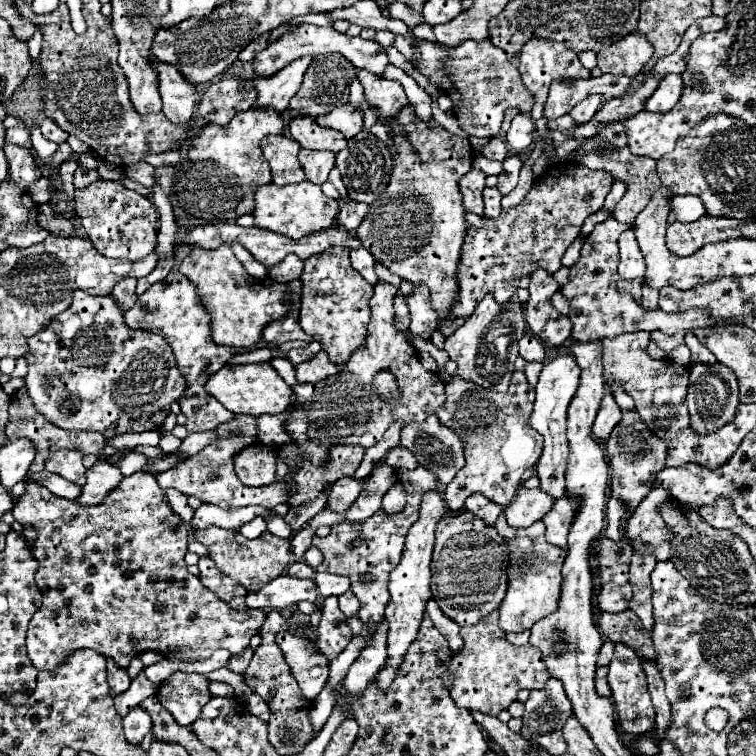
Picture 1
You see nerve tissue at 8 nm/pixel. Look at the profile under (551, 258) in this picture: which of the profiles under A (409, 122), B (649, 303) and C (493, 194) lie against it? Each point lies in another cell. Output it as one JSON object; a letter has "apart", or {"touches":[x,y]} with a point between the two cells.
{"A":{"touches":[457,277]},"B":"apart","C":{"touches":[494,218]}}

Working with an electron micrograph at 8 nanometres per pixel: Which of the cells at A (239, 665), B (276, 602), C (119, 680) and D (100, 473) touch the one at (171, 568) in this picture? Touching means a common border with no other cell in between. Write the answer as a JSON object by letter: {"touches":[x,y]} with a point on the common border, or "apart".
{"A":{"touches":[240,652]},"B":{"touches":[259,609]},"C":{"touches":[116,662]},"D":{"touches":[104,498]}}

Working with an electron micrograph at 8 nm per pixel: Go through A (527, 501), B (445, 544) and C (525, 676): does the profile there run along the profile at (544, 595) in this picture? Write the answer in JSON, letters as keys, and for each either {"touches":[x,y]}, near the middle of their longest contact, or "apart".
{"A":{"touches":[518,527]},"B":{"touches":[508,561]},"C":{"touches":[498,622]}}

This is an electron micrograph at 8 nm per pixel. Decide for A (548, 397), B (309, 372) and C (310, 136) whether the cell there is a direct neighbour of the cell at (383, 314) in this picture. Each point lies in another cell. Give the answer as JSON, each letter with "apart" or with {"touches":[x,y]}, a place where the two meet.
{"A":"apart","B":{"touches":[321,379]},"C":"apart"}

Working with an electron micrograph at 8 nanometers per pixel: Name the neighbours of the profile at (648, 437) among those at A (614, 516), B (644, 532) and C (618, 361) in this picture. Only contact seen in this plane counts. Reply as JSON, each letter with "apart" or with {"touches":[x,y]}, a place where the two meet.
{"A":{"touches":[622,503]},"B":{"touches":[641,501]},"C":{"touches":[654,433]}}

